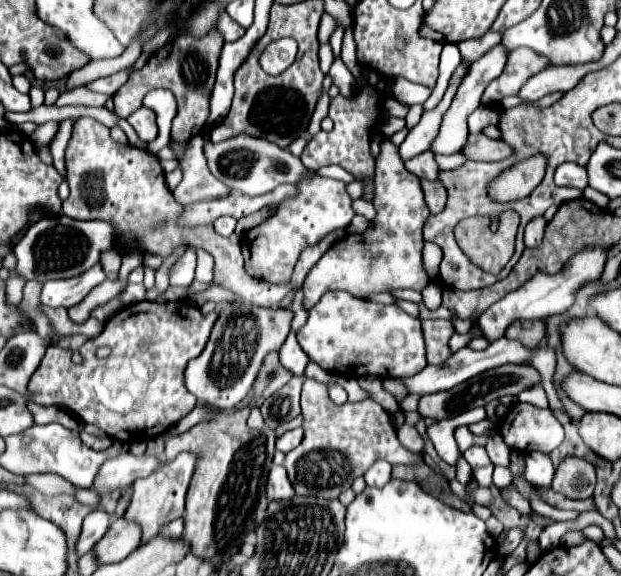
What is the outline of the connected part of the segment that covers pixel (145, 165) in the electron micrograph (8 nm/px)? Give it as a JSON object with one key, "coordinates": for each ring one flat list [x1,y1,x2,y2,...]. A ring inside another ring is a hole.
{"coordinates":[[80,118,74,124,72,138,66,148,66,182,70,186,70,196,62,204,62,212,76,220,104,220,114,222,116,228,116,248,124,252,144,252,166,256,174,244,186,244,194,248,204,248,214,256,214,278,218,284,230,288,246,302,258,302,262,306,274,306,285,296,304,284,310,268,320,260,320,256,344,236,344,232,332,232,320,244,306,248,300,254,300,262,294,268,292,278,284,286,250,278,244,270,241,253,242,238,230,239,220,236,212,224,206,226,180,226,180,216,186,210,184,204,176,202,164,180,164,170,156,156,146,150,134,148,130,144,118,144,110,138,110,130,96,120]]}

